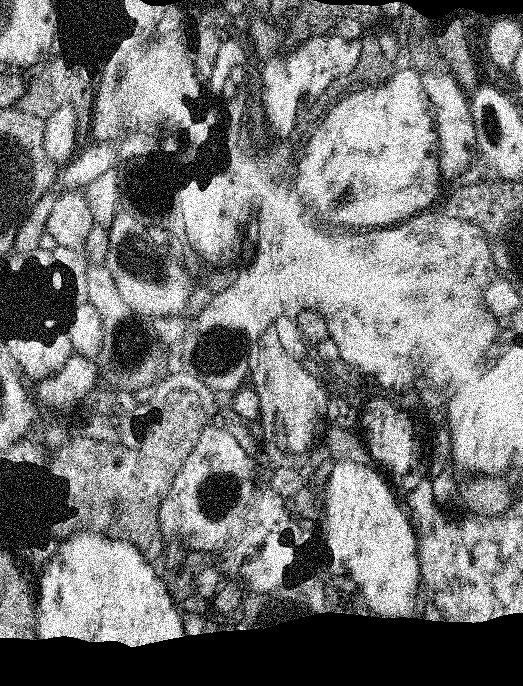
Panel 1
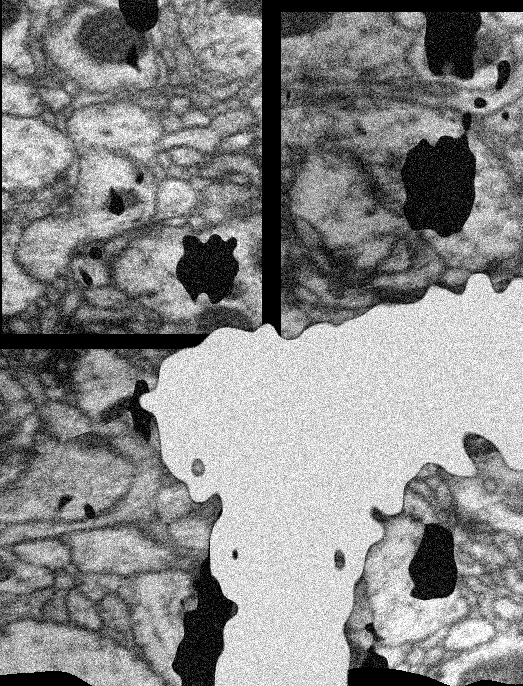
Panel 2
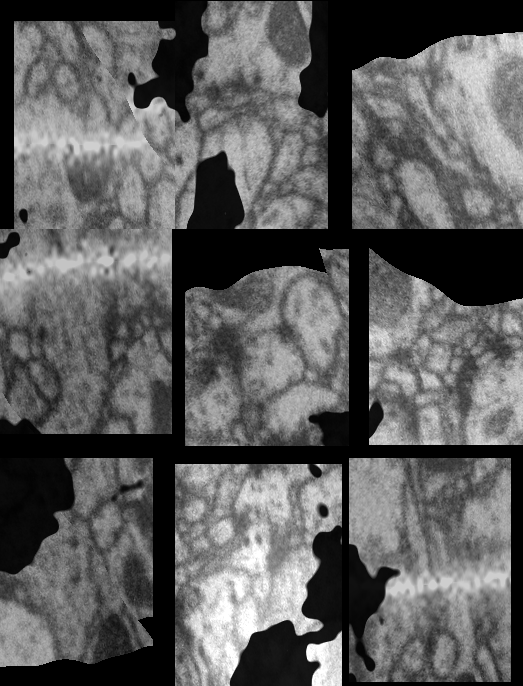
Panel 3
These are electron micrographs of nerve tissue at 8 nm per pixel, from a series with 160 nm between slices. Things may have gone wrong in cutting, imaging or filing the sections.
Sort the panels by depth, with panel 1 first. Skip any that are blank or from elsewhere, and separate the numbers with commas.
1, 3, 2

